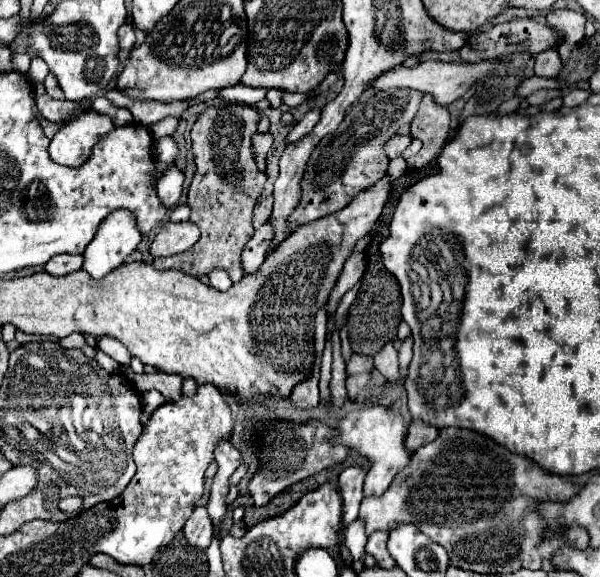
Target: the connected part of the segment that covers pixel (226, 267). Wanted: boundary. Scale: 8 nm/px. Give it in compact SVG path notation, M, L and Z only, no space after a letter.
M213 105L197 117L191 129L197 171L189 187L187 205L191 207L191 221L201 229L201 239L181 255L155 259L153 265L157 269L177 269L193 277L223 269L233 283L241 279L241 251L253 235L251 213L265 183L265 173L257 169L251 151L257 121L259 113L249 105Z

